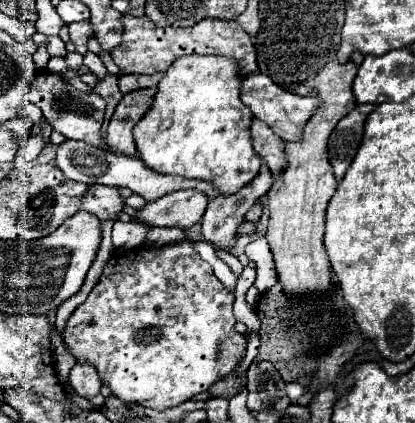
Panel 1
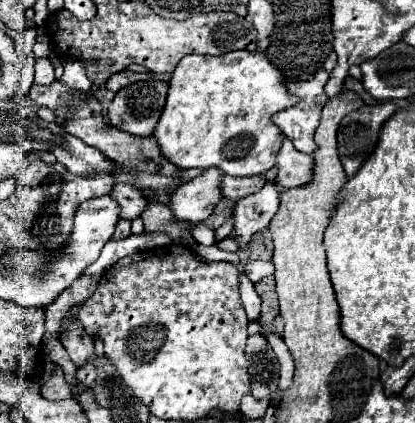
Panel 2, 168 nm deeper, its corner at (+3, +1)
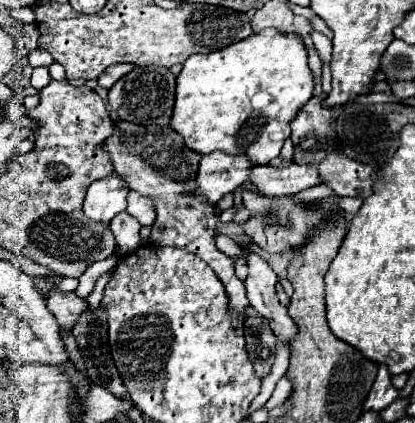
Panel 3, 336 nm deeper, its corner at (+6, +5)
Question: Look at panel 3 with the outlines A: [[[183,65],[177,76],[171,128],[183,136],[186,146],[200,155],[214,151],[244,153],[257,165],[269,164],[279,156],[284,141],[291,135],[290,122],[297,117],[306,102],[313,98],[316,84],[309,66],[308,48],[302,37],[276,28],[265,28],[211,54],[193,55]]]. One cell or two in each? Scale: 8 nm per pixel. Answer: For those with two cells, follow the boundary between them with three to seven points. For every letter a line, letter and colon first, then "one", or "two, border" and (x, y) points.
A: one

